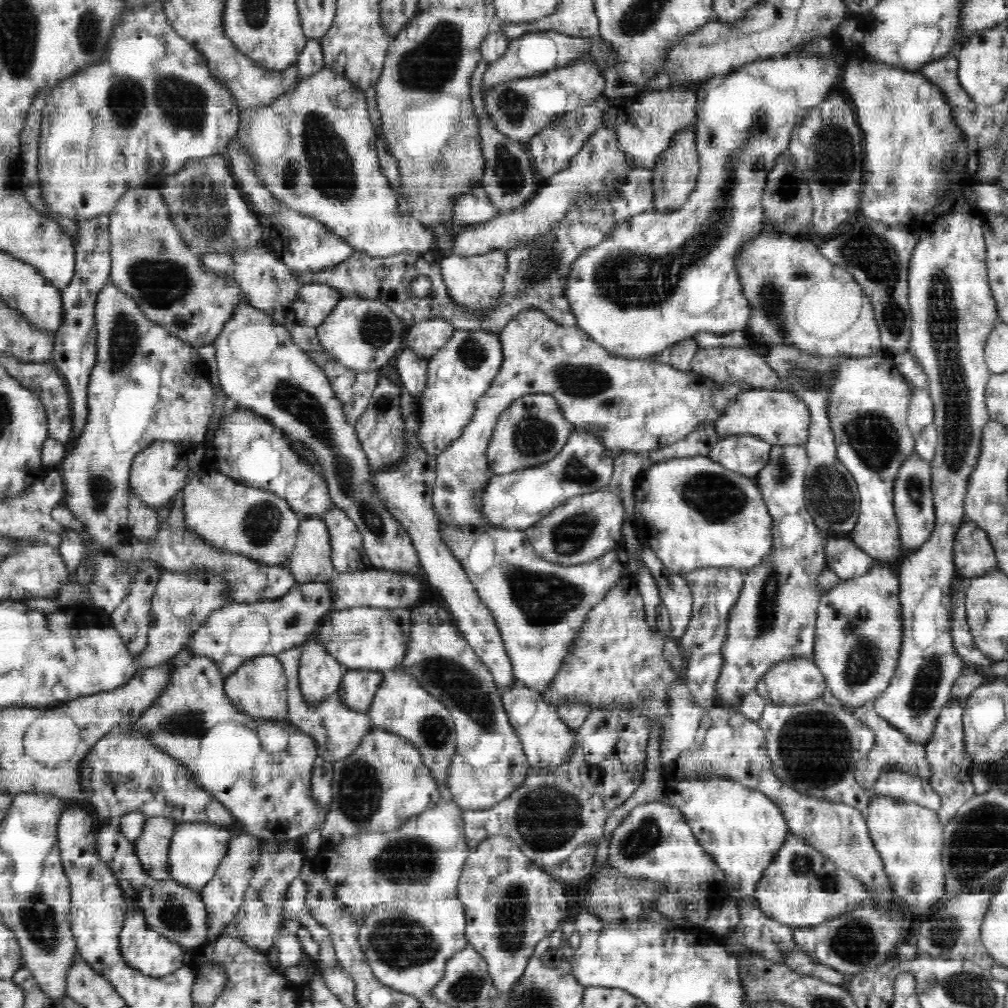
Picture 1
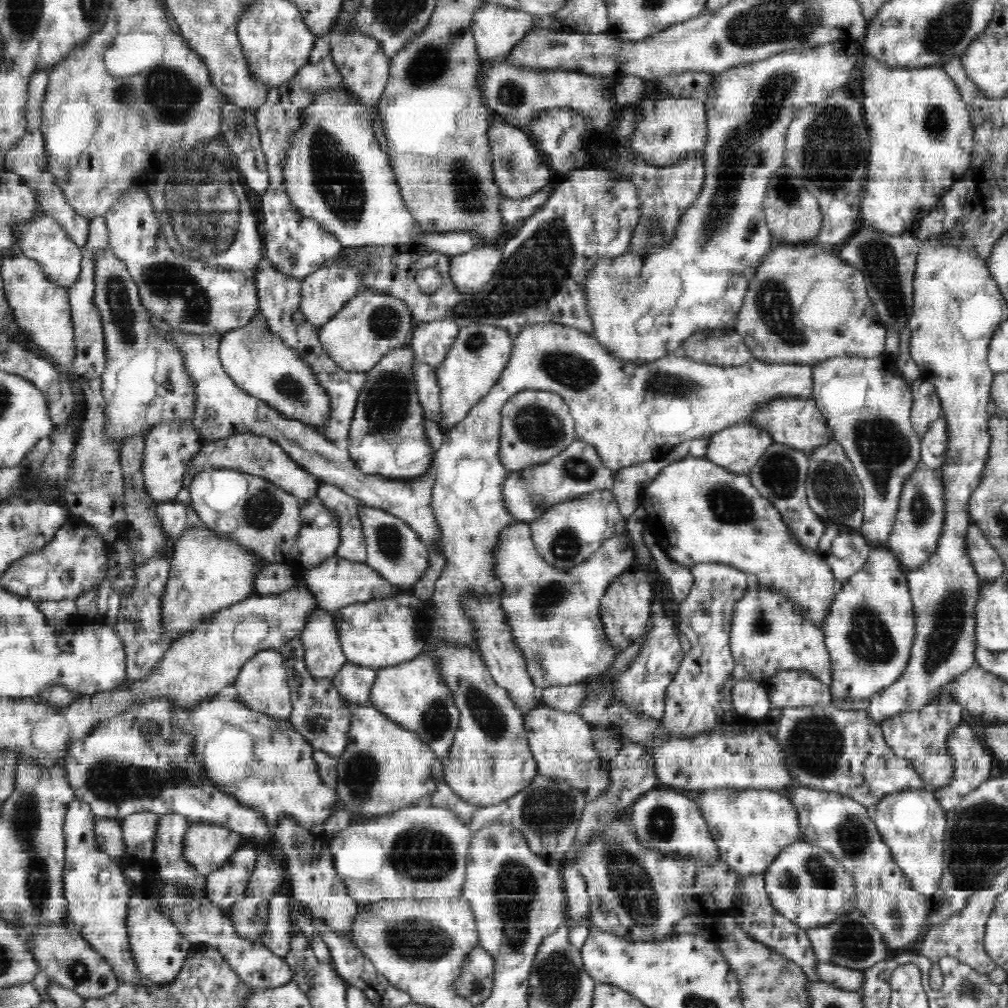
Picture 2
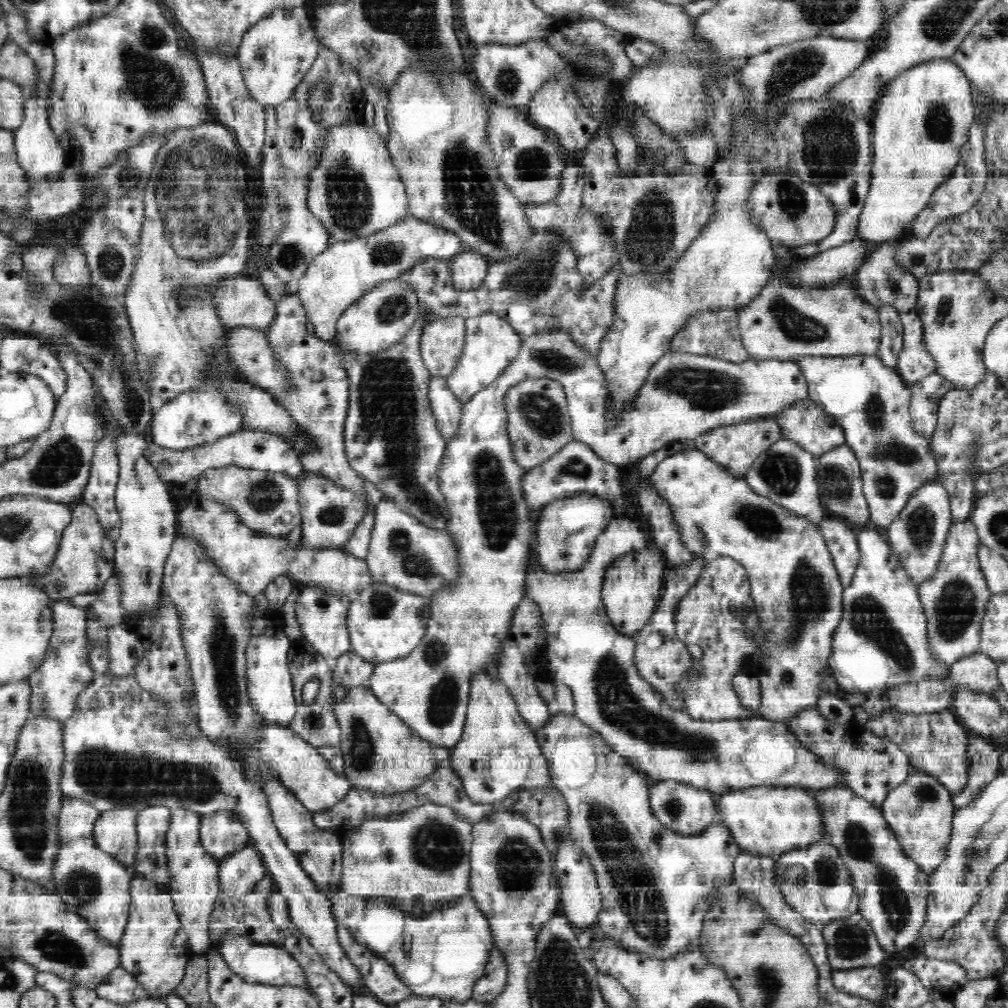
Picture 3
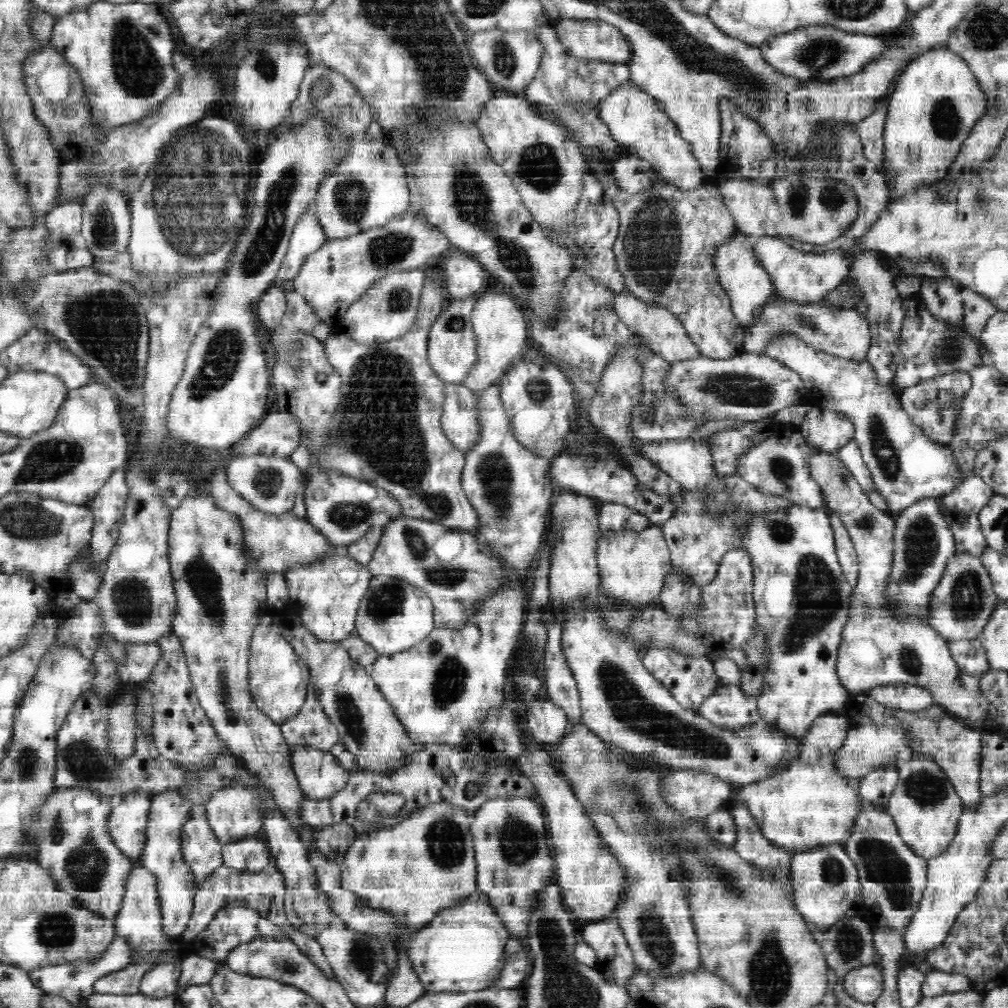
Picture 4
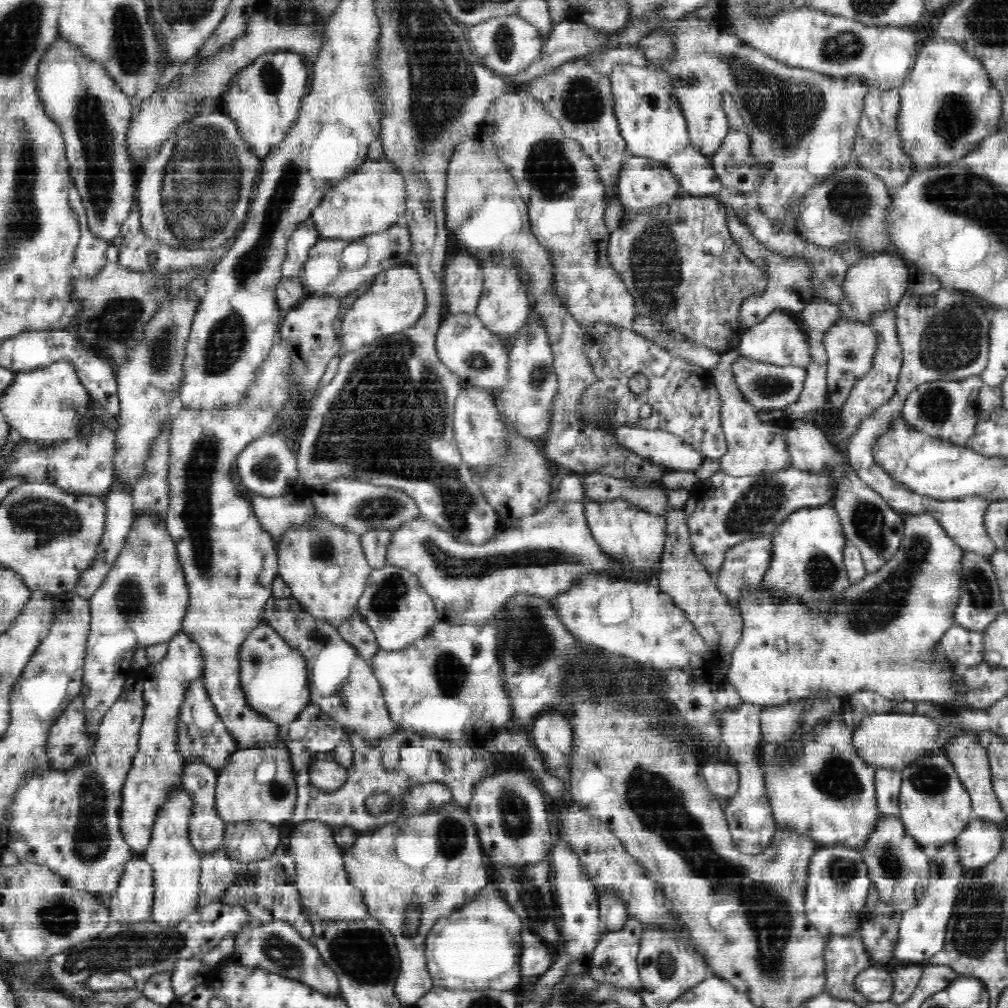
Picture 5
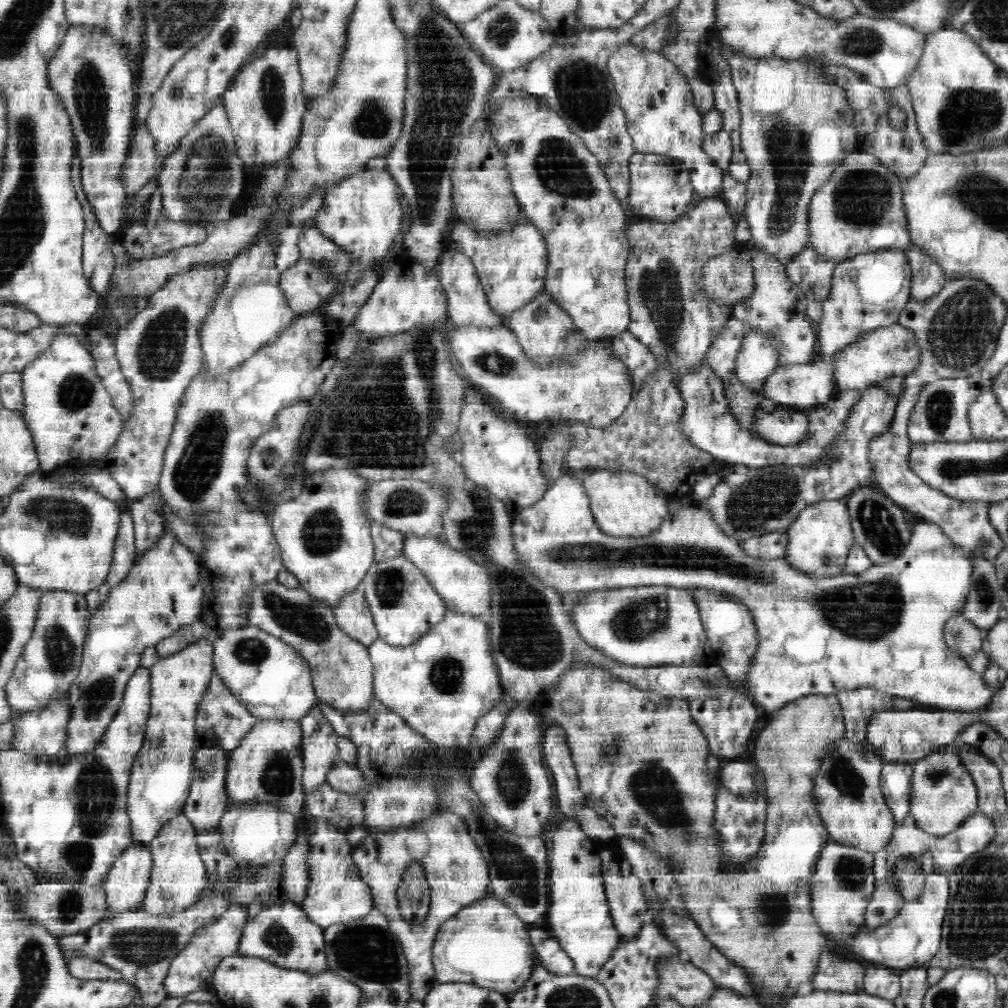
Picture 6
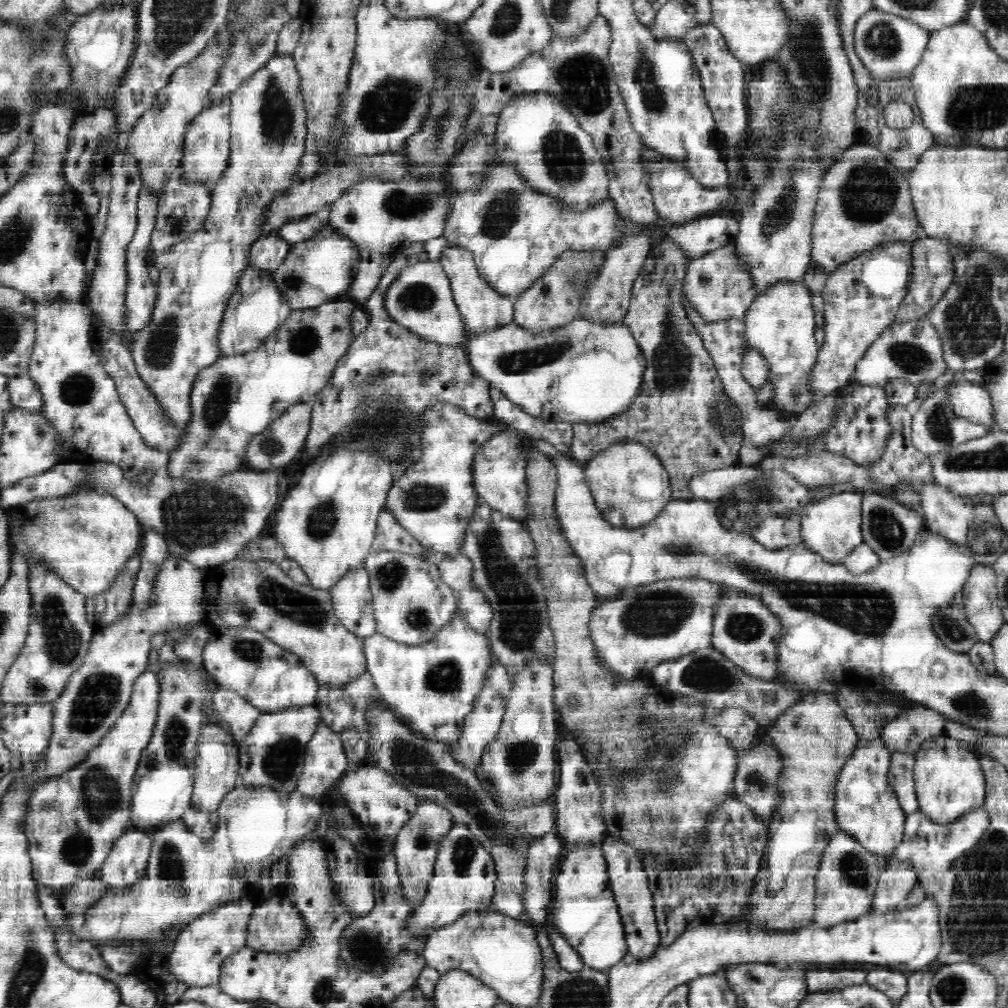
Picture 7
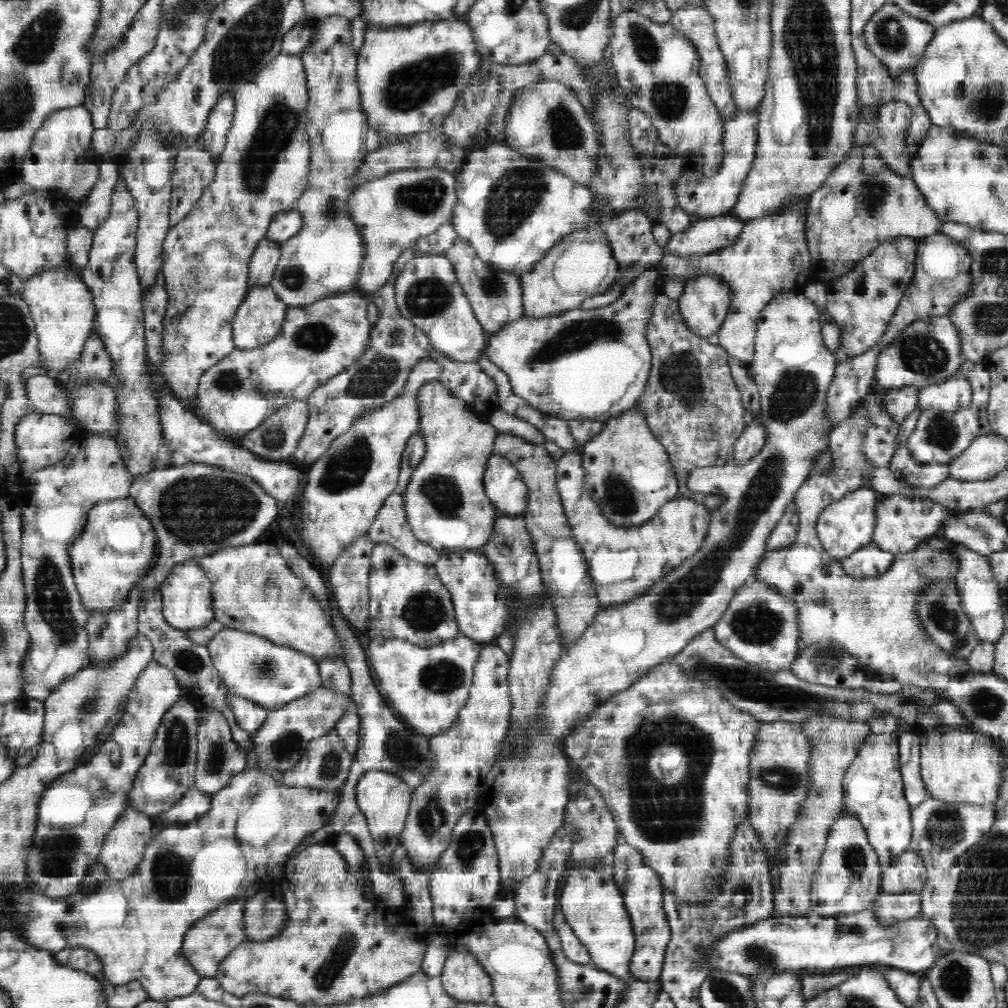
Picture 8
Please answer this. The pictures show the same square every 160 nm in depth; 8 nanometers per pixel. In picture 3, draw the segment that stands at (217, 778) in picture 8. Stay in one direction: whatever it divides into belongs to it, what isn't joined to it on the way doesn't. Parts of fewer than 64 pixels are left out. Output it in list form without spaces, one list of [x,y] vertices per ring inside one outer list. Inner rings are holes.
[[[177,809],[173,810],[173,819],[169,822],[169,832],[166,834],[166,849],[168,849],[169,873],[172,874],[172,883],[169,893],[173,900],[173,908],[177,913],[182,928],[188,935],[191,950],[196,955],[204,955],[211,948],[208,924],[216,899],[222,894],[219,888],[219,862],[202,849],[200,827],[202,817],[197,813]]]

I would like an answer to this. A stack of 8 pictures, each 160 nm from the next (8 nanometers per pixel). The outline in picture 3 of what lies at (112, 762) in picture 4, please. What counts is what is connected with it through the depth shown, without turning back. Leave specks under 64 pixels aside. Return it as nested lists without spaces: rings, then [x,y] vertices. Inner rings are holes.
[[[132,673],[123,677],[94,674],[90,686],[80,692],[74,714],[63,723],[64,757],[60,782],[62,795],[65,798],[77,797],[84,800],[100,813],[124,808],[142,811],[144,808],[164,805],[170,810],[185,809],[205,817],[220,809],[238,814],[249,833],[249,839],[256,843],[276,890],[286,899],[292,923],[304,937],[308,937],[325,965],[342,977],[346,986],[352,988],[356,994],[365,994],[358,969],[346,958],[338,943],[338,922],[333,916],[331,901],[301,867],[297,856],[286,847],[286,842],[275,827],[266,794],[258,789],[258,784],[250,777],[250,773],[246,773],[245,761],[236,760],[226,745],[212,742],[204,733],[175,738],[170,731],[162,730],[162,724],[166,724],[167,710],[166,703],[155,702],[154,695],[144,690]]]

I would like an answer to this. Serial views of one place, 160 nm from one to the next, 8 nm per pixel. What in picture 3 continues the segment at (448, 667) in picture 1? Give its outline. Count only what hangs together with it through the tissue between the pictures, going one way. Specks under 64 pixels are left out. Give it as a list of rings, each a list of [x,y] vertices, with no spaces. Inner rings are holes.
[[[478,674],[473,676],[469,690],[469,706],[465,720],[465,728],[461,739],[451,747],[449,761],[452,771],[462,781],[463,792],[474,803],[491,804],[505,800],[511,792],[519,789],[550,790],[554,788],[550,779],[549,761],[542,754],[533,731],[518,712],[516,701],[512,698],[508,687],[500,682],[496,674]]]

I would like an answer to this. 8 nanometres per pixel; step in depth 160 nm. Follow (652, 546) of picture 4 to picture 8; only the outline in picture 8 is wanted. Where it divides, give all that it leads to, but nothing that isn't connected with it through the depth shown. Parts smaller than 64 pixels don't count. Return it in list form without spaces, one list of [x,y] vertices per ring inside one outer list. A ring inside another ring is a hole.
[[[635,405],[628,411],[623,411],[616,417],[603,422],[601,432],[594,432],[588,443],[580,449],[582,468],[586,490],[594,502],[600,507],[601,513],[608,522],[622,526],[622,528],[637,527],[657,516],[658,511],[669,500],[678,496],[679,484],[674,468],[669,461],[666,449],[656,440],[650,428],[646,425],[645,413],[641,412],[640,405]]]

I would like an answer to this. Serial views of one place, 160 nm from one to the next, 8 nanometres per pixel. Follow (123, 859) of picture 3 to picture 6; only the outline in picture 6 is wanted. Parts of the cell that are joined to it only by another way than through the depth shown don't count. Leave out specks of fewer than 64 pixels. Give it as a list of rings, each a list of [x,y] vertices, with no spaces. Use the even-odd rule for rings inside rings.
[[[211,638],[200,639],[180,652],[162,656],[149,668],[151,705],[142,748],[132,765],[127,812],[131,822],[132,842],[147,846],[162,825],[183,814],[194,781],[195,752],[199,747],[195,716],[198,703],[214,670]]]

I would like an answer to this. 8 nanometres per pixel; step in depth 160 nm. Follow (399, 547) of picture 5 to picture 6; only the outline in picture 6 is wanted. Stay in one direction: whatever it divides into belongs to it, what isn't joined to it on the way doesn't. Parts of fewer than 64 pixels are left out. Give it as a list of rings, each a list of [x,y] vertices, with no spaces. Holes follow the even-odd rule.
[[[564,474],[557,478],[552,483],[552,486],[548,487],[542,500],[515,512],[512,516],[513,526],[511,531],[513,532],[513,540],[516,541],[516,553],[517,556],[520,556],[520,560],[528,565],[530,573],[534,574],[534,577],[538,578],[542,584],[548,584],[550,588],[557,590],[559,594],[562,594],[562,592],[586,594],[587,591],[666,585],[694,589],[696,587],[704,587],[731,595],[736,600],[741,600],[742,604],[746,604],[750,609],[750,614],[754,616],[756,630],[758,630],[758,650],[753,654],[749,671],[745,674],[742,682],[746,683],[747,688],[749,688],[750,696],[755,700],[755,704],[759,704],[765,712],[774,714],[780,708],[784,708],[788,702],[794,702],[798,698],[811,695],[837,695],[842,690],[854,690],[860,687],[874,687],[880,692],[888,693],[892,696],[916,700],[920,704],[930,706],[933,710],[943,709],[944,711],[956,712],[984,711],[992,703],[993,696],[996,695],[997,690],[990,688],[985,683],[985,680],[982,680],[980,673],[970,668],[964,658],[952,652],[943,637],[946,620],[958,616],[963,604],[966,602],[972,577],[973,557],[962,547],[952,543],[941,527],[930,521],[923,520],[916,523],[911,530],[912,536],[909,540],[909,546],[905,548],[905,551],[900,556],[886,564],[874,564],[858,575],[844,572],[836,577],[810,577],[810,574],[794,569],[793,565],[789,564],[788,560],[785,560],[785,557],[774,558],[774,560],[754,560],[752,556],[749,556],[749,553],[745,552],[744,548],[741,548],[742,541],[737,540],[737,537],[730,536],[729,533],[722,532],[722,529],[717,527],[717,523],[713,520],[709,509],[701,508],[701,505],[697,505],[694,502],[684,505],[678,512],[669,512],[666,520],[650,536],[610,536],[609,533],[602,532],[597,525],[588,500],[588,493],[584,488],[583,482],[580,482],[580,478],[574,478],[572,474]],[[405,533],[402,543],[402,555],[404,555],[424,577],[429,578],[429,583],[434,590],[445,600],[447,612],[459,612],[480,616],[487,612],[491,606],[490,580],[486,565],[480,565],[468,555],[455,551],[444,539],[426,535],[418,536]]]

